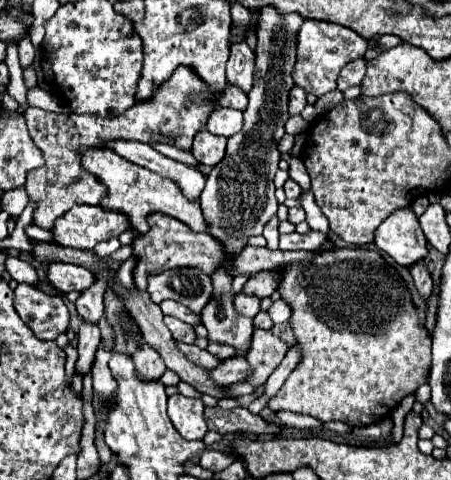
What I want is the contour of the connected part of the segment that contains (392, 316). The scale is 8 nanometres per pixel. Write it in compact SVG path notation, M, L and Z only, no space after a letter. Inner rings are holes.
M245 247L243 253L237 259L231 259L229 263L229 271L233 275L255 275L259 271L271 271L271 269L279 269L281 267L281 283L279 283L279 293L281 297L291 305L293 315L291 315L291 327L293 333L297 337L297 345L303 351L303 361L297 365L297 369L287 377L287 383L281 387L281 391L277 395L273 395L273 399L269 399L269 409L271 411L293 411L293 413L305 413L311 415L319 421L345 421L351 427L357 425L371 425L377 421L383 421L383 417L387 417L403 397L407 397L409 393L413 393L419 385L423 385L427 381L427 373L431 367L431 339L425 331L423 325L417 323L417 311L411 303L409 291L405 281L401 279L401 275L383 261L383 257L377 251L371 249L353 249L353 247L345 247L345 249L333 249L333 251L323 251L323 253L311 253L311 251L269 251L267 247Z

